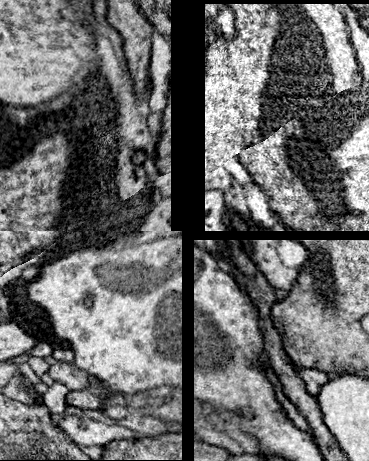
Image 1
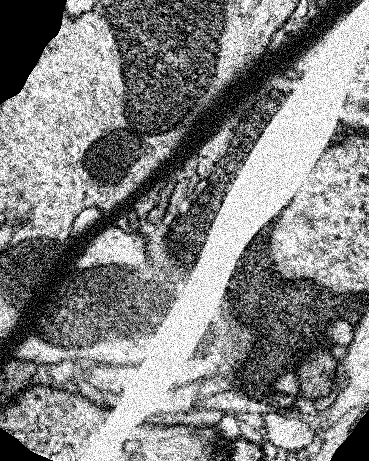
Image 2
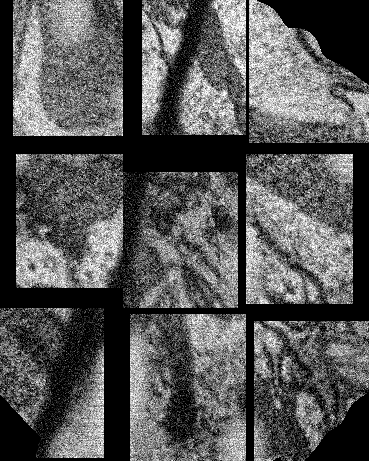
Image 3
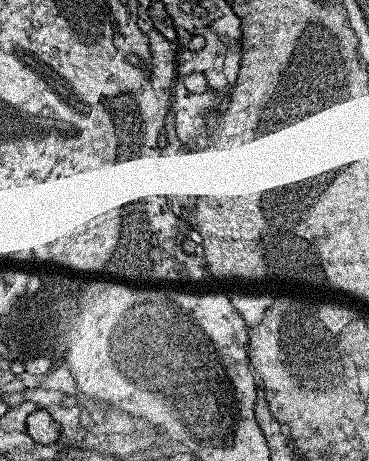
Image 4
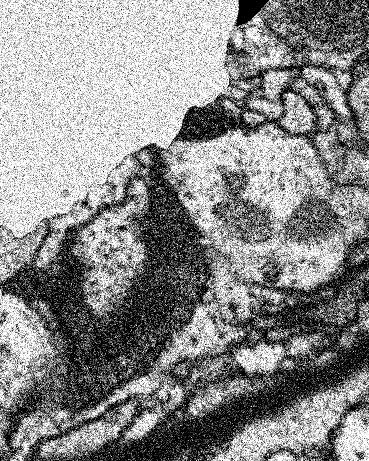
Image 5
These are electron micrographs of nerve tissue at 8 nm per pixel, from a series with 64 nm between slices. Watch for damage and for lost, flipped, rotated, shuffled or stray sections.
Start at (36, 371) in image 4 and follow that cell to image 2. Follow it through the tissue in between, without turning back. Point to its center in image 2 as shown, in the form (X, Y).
(285, 384)

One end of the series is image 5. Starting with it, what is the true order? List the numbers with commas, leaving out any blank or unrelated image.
5, 1, 4, 3, 2

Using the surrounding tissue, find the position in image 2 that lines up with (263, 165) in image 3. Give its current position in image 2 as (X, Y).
(189, 79)

